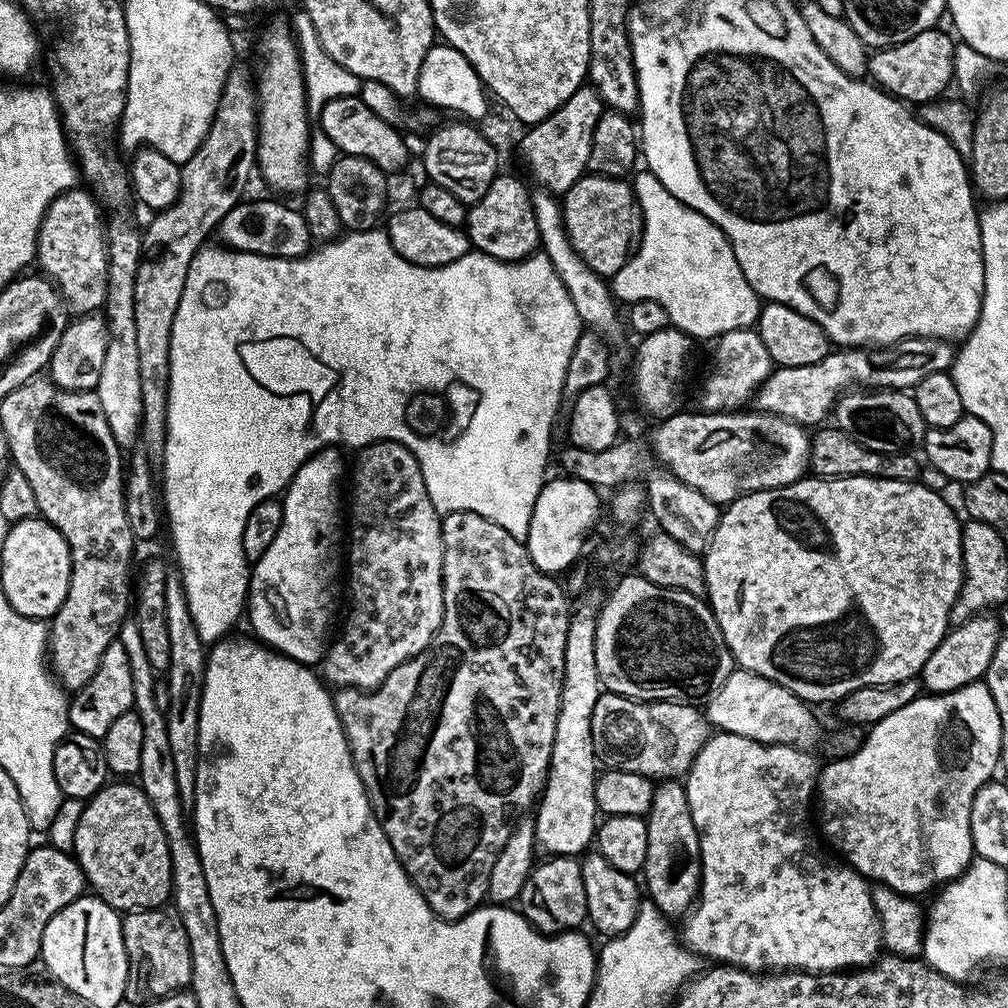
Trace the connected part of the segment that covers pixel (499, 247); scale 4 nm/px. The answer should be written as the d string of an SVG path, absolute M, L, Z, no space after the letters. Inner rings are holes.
M497 174L490 182L490 190L468 209L466 233L472 239L471 247L496 260L515 262L525 260L540 248L538 222L532 209L532 192L516 176Z

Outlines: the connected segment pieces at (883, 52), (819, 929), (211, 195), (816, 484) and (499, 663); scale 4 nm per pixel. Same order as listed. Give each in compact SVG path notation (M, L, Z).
M939 27L927 28L922 34L914 34L914 38L910 38L906 42L891 44L888 48L875 49L868 58L867 75L879 87L883 88L888 95L905 101L912 106L923 106L931 101L941 99L947 93L944 91L947 90L948 83L950 86L954 80L953 72L956 44L951 35L948 37L946 33L940 31L941 29Z
M717 731L709 737L694 758L692 768L686 775L684 789L700 843L700 895L691 911L683 917L682 943L705 961L731 964L738 968L746 968L749 972L764 974L769 970L842 972L863 968L877 959L882 948L882 939L880 919L876 915L875 904L872 901L873 889L869 881L851 864L835 855L832 857L824 853L825 845L814 827L814 793L822 764L812 755L811 751L791 748L788 744L763 744L757 740L742 738L738 734Z
M234 66L230 71L228 71L228 77L226 78L226 82L224 83L224 89L222 90L222 94L220 95L220 101L218 102L218 110L214 114L214 118L210 122L210 130L206 134L206 138L201 144L198 146L198 150L195 152L191 158L187 160L185 164L180 165L180 194L176 201L169 206L169 208L164 208L160 212L155 213L151 218L152 221L148 224L148 229L145 227L142 232L142 255L140 258L140 265L138 266L138 278L134 278L134 327L136 340L138 342L138 375L140 377L140 381L142 382L142 418L140 419L140 428L141 428L141 439L142 439L142 448L143 451L147 452L149 457L152 458L160 458L163 457L164 447L166 446L166 434L168 433L168 391L170 390L170 338L172 337L172 331L174 330L174 314L178 314L178 302L182 302L182 290L186 286L186 274L190 274L190 262L194 262L194 258L199 254L201 248L205 247L209 243L208 235L215 233L217 229L220 227L220 223L222 222L222 218L226 218L226 214L230 214L230 210L236 205L239 204L242 197L245 195L244 187L248 184L248 179L251 178L252 172L254 176L254 169L257 167L256 162L256 141L258 139L258 101L256 99L256 86L254 83L254 72L252 72L248 68L240 68L240 66Z
M838 476L835 478L805 478L803 480L795 480L793 484L787 484L781 488L751 492L750 494L740 496L738 499L733 500L731 504L727 505L727 507L721 511L718 526L714 530L712 539L708 542L708 547L705 548L702 553L706 603L708 607L711 608L714 618L722 630L722 638L730 650L733 661L735 661L743 671L758 674L778 686L786 686L786 690L790 690L798 699L812 706L824 704L827 700L839 702L843 700L845 696L848 696L854 690L858 690L862 686L897 684L903 680L913 679L913 677L923 670L926 658L930 658L930 654L934 654L934 650L940 645L944 635L949 632L950 625L948 619L950 618L950 610L958 598L960 587L962 586L962 578L964 577L964 567L962 566L962 534L960 533L962 520L961 517L956 517L955 510L952 509L944 499L945 497L941 495L941 493L930 490L914 480L902 482L901 480L879 480L878 478L870 478L869 476Z
M449 512L441 519L440 529L444 543L444 617L440 623L440 631L432 643L427 644L417 656L411 656L409 660L402 662L402 666L390 670L388 677L376 688L341 688L335 693L334 703L352 751L354 766L362 778L378 822L390 846L394 846L398 862L406 870L424 901L438 916L444 920L460 920L485 903L490 870L494 870L494 862L498 862L498 854L502 854L502 846L506 846L506 838L510 838L514 821L523 817L527 813L524 811L528 807L531 809L534 801L544 791L564 685L570 603L568 604L568 596L564 593L563 586L556 581L559 579L547 572L540 572L538 566L534 566L525 541L514 538L502 526L482 518L482 514Z

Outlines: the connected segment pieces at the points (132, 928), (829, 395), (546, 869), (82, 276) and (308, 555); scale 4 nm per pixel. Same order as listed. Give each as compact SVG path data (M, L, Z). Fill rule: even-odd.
M165 906L130 912L121 919L120 925L128 959L124 991L127 1003L147 1006L151 1000L183 992L191 985L190 941L186 939L186 926L182 926L182 918L178 918L175 908Z
M910 336L907 340L900 340L896 344L887 346L872 346L867 350L862 348L840 348L829 350L822 362L814 362L810 366L773 367L769 376L764 379L764 385L756 391L754 404L761 412L768 412L772 416L781 416L792 420L795 424L820 426L829 419L834 405L841 395L849 390L879 390L881 388L895 388L897 390L912 390L926 374L948 372L952 367L954 348L947 340L935 340L923 336Z
M553 856L541 859L533 867L526 886L518 897L519 911L539 931L545 934L571 932L588 920L586 886L582 886L581 861L570 856Z
M73 190L63 192L46 210L40 223L40 233L36 239L36 260L41 264L43 275L53 281L64 297L65 305L76 314L92 314L103 309L104 295L108 285L108 241L106 220L100 217L101 205L91 191Z
M336 446L323 448L297 470L282 496L282 526L278 534L274 534L274 542L270 542L266 554L262 554L262 558L250 568L246 620L248 616L256 631L253 632L255 639L275 652L281 652L283 656L309 666L319 665L323 661L330 640L328 631L336 616L336 595L342 592L341 556L346 540L336 527L340 524L340 479L346 476L343 454Z

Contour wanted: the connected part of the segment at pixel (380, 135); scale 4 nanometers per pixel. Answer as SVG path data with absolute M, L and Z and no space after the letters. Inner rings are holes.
M339 96L320 110L320 124L327 138L343 155L370 158L385 174L400 173L407 167L410 150L395 125L382 122L355 96Z

